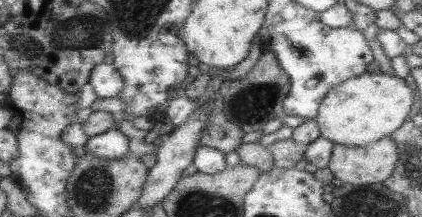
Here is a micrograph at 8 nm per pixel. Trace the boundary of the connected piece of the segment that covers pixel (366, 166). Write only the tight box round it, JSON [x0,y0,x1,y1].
[329,137,401,185]

